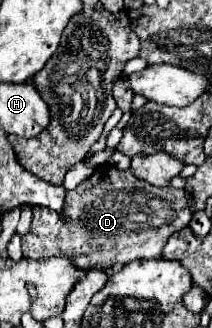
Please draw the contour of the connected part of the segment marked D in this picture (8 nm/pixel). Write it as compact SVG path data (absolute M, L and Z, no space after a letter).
M100 166L94 170L94 174L90 178L86 178L84 182L80 182L76 186L76 190L68 192L66 194L66 220L60 220L60 216L56 216L56 212L48 210L48 208L40 208L36 206L34 208L34 220L32 220L32 228L26 236L22 236L22 252L26 258L30 260L42 260L42 258L52 258L52 256L64 256L64 258L70 258L76 268L96 268L96 266L124 266L128 264L130 260L136 260L136 258L158 258L162 256L162 250L168 242L168 238L176 232L180 232L184 226L190 224L190 208L188 208L188 198L186 198L186 192L184 190L178 190L178 188L152 188L150 184L144 184L142 180L136 180L136 176L130 172L130 170L118 170L114 166Z

